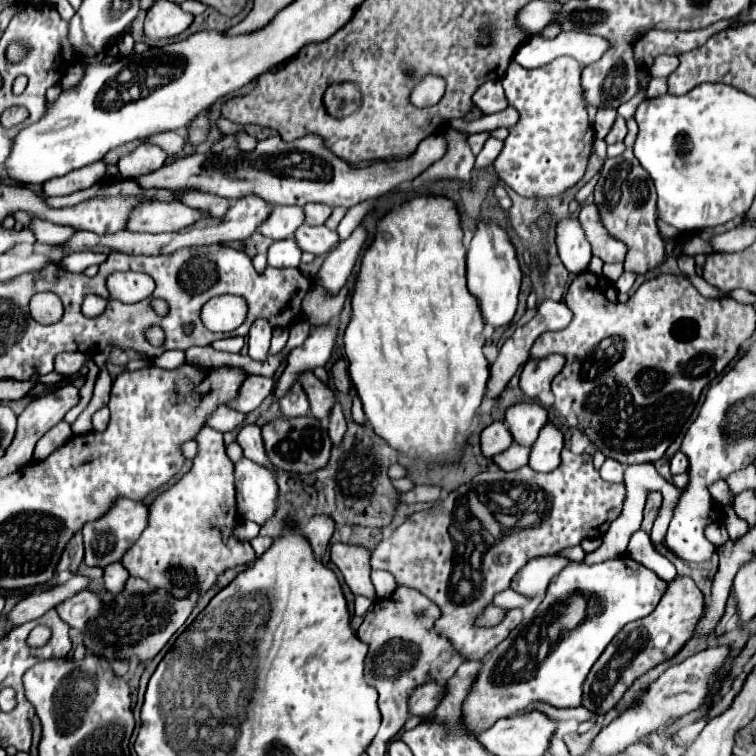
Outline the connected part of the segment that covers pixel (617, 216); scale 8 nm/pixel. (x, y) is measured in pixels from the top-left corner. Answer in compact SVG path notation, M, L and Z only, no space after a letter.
M625 151L623 155L605 161L599 183L595 187L595 201L599 203L601 221L609 233L629 247L625 271L645 275L665 263L667 253L665 243L657 231L657 195L653 189L653 179L649 173L645 173L633 151Z

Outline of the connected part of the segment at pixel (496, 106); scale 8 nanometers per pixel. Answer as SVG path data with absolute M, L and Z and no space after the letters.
M487 81L483 83L475 95L473 95L473 101L475 105L487 115L487 113L499 113L507 107L507 101L505 101L505 93L503 93L503 87L499 81Z

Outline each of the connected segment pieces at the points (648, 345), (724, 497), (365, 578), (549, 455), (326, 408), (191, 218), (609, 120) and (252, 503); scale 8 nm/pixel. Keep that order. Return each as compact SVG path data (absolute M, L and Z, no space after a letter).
M591 271L579 273L567 289L565 303L571 305L573 321L553 333L543 333L533 343L533 357L559 353L567 359L563 371L553 379L555 409L571 427L585 431L591 443L605 455L623 465L651 463L663 457L689 419L701 389L713 381L733 361L739 345L755 331L755 311L751 305L733 299L705 299L689 279L659 275L645 281L627 303L619 303L615 285Z
M724 480L716 481L714 484L709 486L708 489L712 497L722 505L725 506L734 502L735 496L731 495L728 485Z
M331 545L331 561L341 569L345 583L355 595L363 595L369 599L377 599L375 587L371 583L371 551L361 545Z
M547 421L545 429L541 429L537 441L531 447L529 455L529 467L541 473L549 473L559 467L561 463L561 449L563 449L563 433Z
M305 371L299 375L297 379L301 383L301 387L305 389L307 393L307 399L309 399L309 405L311 405L311 415L317 417L317 419L325 419L335 403L335 393L329 385L321 383L313 371Z
M149 201L145 205L137 205L133 209L133 217L129 217L129 231L143 231L143 233L171 233L179 231L187 225L193 225L207 215L199 213L197 209L185 207L181 203L155 203Z
M597 109L597 117L595 117L595 137L597 139L603 139L609 133L615 117L617 117L615 109Z
M241 457L235 465L237 509L243 519L263 525L277 505L277 483L271 469Z

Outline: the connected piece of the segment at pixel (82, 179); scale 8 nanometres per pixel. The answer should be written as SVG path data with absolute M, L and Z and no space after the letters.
M99 161L95 165L87 165L85 169L77 169L65 177L57 177L57 179L49 179L43 183L43 193L47 197L53 195L71 195L75 191L83 191L91 185L95 185L97 181L101 181L101 177L105 175L105 165Z

